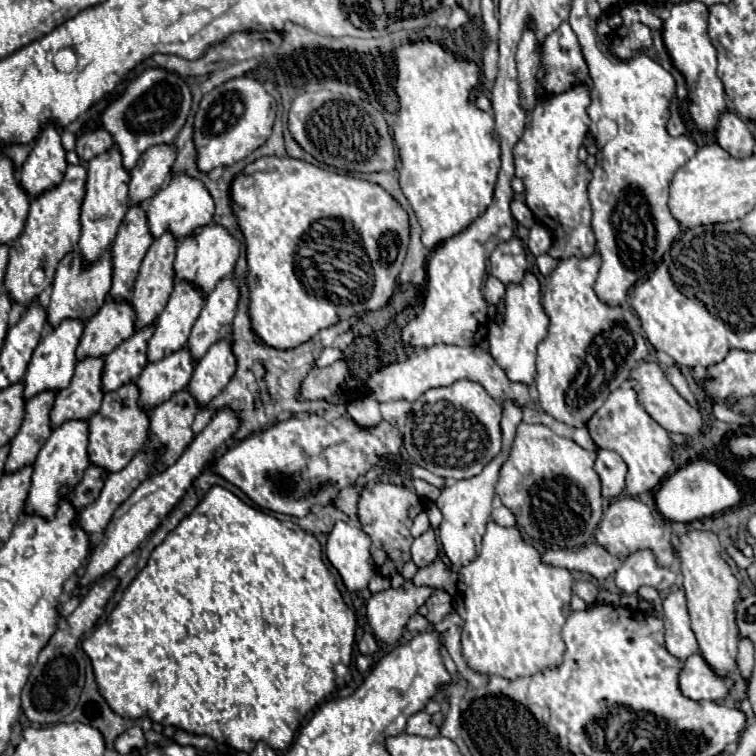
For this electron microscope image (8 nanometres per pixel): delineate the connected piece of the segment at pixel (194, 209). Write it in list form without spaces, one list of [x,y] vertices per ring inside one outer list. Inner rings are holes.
[[[185,172],[173,174],[171,180],[161,188],[145,206],[151,234],[159,238],[163,232],[173,232],[175,238],[189,236],[195,228],[213,222],[213,198],[201,180],[187,176]]]

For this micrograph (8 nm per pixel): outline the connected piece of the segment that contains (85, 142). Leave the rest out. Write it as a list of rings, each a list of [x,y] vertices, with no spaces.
[[[97,128],[91,132],[85,132],[77,138],[77,148],[75,152],[83,160],[91,160],[93,156],[109,150],[113,146],[113,136],[105,128]]]

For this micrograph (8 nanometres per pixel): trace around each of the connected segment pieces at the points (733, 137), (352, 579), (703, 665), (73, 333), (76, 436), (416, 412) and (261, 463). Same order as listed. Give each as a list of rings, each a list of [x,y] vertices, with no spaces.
[[[735,110],[721,112],[715,136],[717,136],[717,144],[735,158],[753,154],[753,148],[755,148],[753,134],[745,126],[745,122],[737,116]]]
[[[337,522],[327,538],[325,554],[351,592],[367,588],[371,576],[375,574],[369,546],[371,540],[361,526],[351,526],[347,522]]]
[[[693,654],[683,662],[679,690],[691,700],[719,700],[729,692],[727,682],[713,674],[701,654]]]
[[[67,318],[63,320],[59,326],[49,328],[45,332],[45,336],[41,338],[41,342],[37,344],[33,358],[29,362],[27,374],[25,374],[25,398],[31,398],[43,390],[63,390],[67,388],[67,384],[71,382],[71,376],[75,372],[75,364],[77,364],[77,356],[75,350],[79,346],[81,334],[83,334],[83,326],[85,322],[79,318]]]
[[[67,420],[53,430],[53,434],[45,442],[45,446],[39,450],[37,460],[33,464],[31,490],[27,496],[27,510],[25,512],[35,512],[43,518],[55,516],[59,498],[69,496],[73,492],[73,488],[79,484],[79,480],[83,478],[85,470],[91,466],[87,446],[89,446],[87,420]]]
[[[457,380],[455,384],[445,388],[431,388],[413,402],[409,414],[409,458],[441,478],[473,478],[495,456],[501,454],[501,416],[501,406],[485,392],[479,382]]]
[[[315,414],[309,418],[293,416],[229,448],[215,460],[213,472],[241,488],[259,508],[303,518],[311,506],[331,504],[341,488],[353,484],[373,464],[387,466],[399,456],[399,448],[399,432],[385,420],[371,430],[361,430],[349,418],[327,422]]]

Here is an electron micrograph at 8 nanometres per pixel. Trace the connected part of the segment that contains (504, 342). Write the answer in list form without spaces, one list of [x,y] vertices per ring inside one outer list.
[[[527,270],[523,280],[517,284],[507,284],[505,292],[505,322],[501,326],[491,326],[487,332],[491,356],[503,368],[511,382],[533,384],[535,378],[535,358],[537,358],[537,344],[547,336],[549,316],[541,306],[541,284],[537,276]]]

